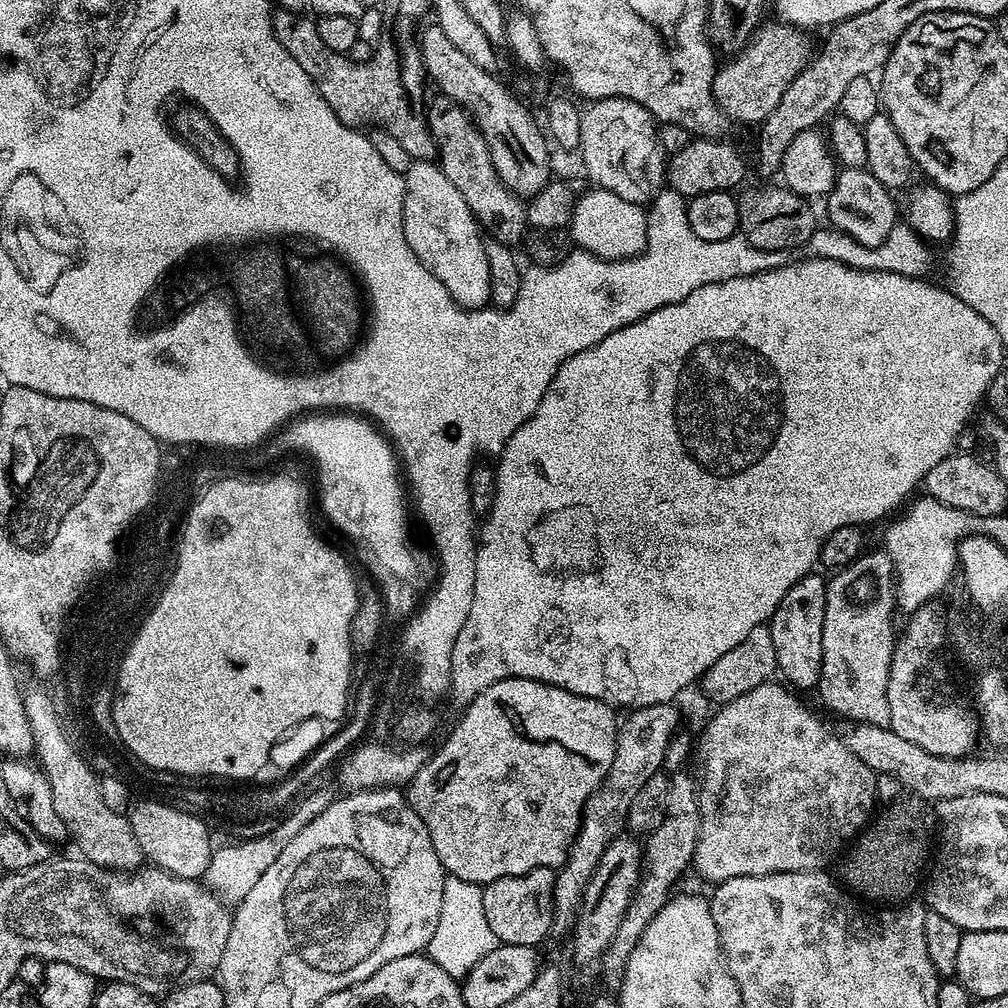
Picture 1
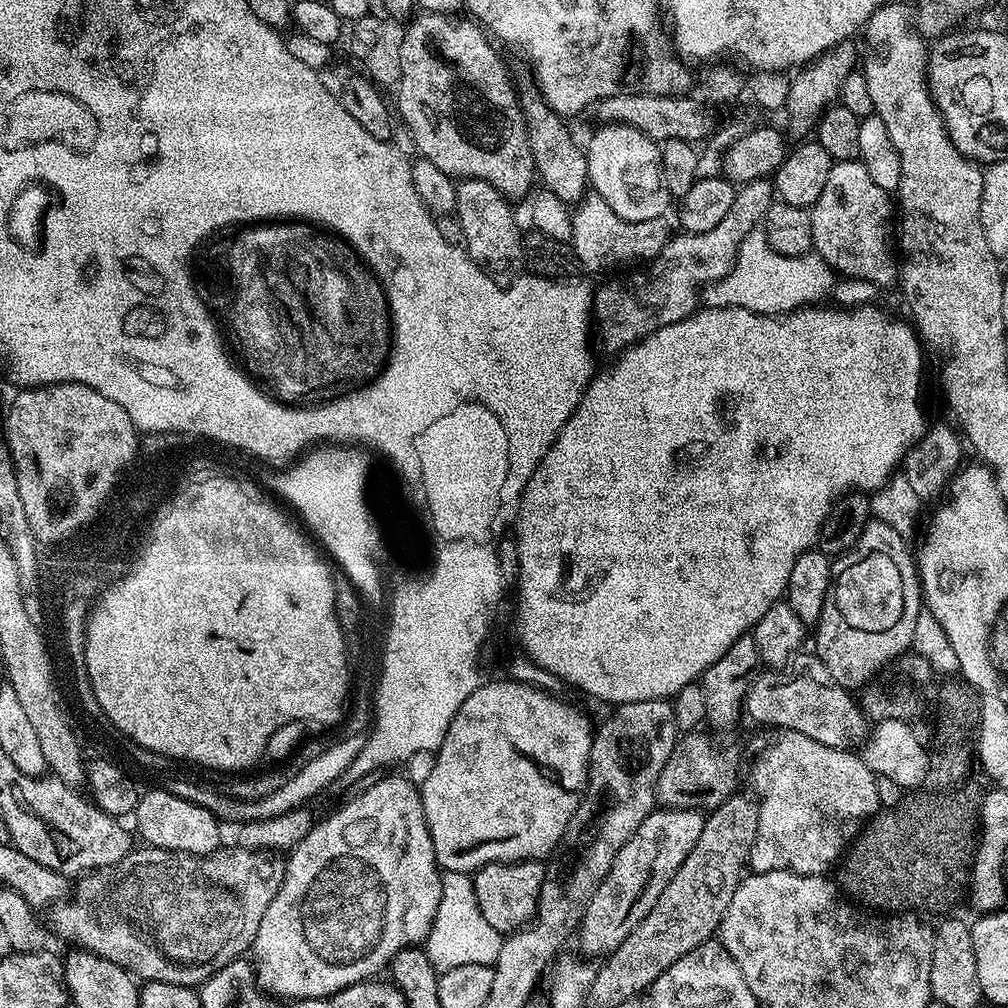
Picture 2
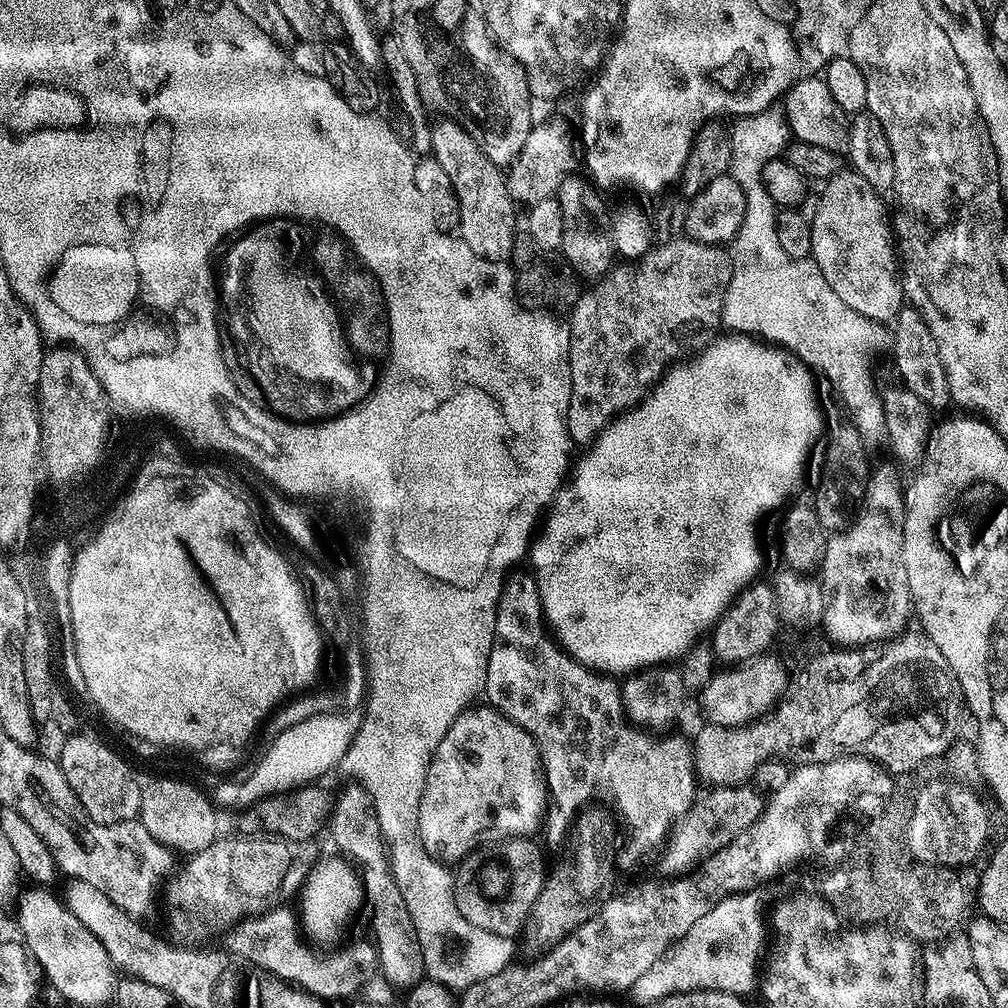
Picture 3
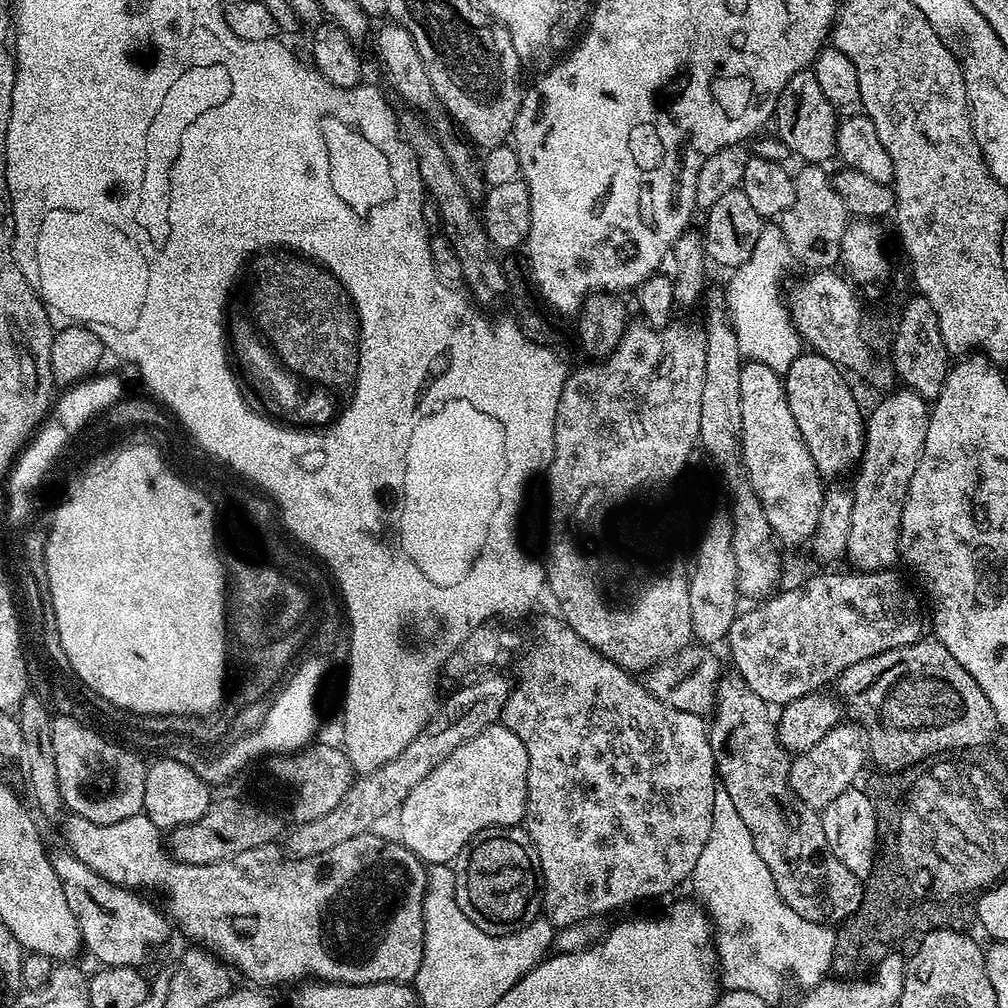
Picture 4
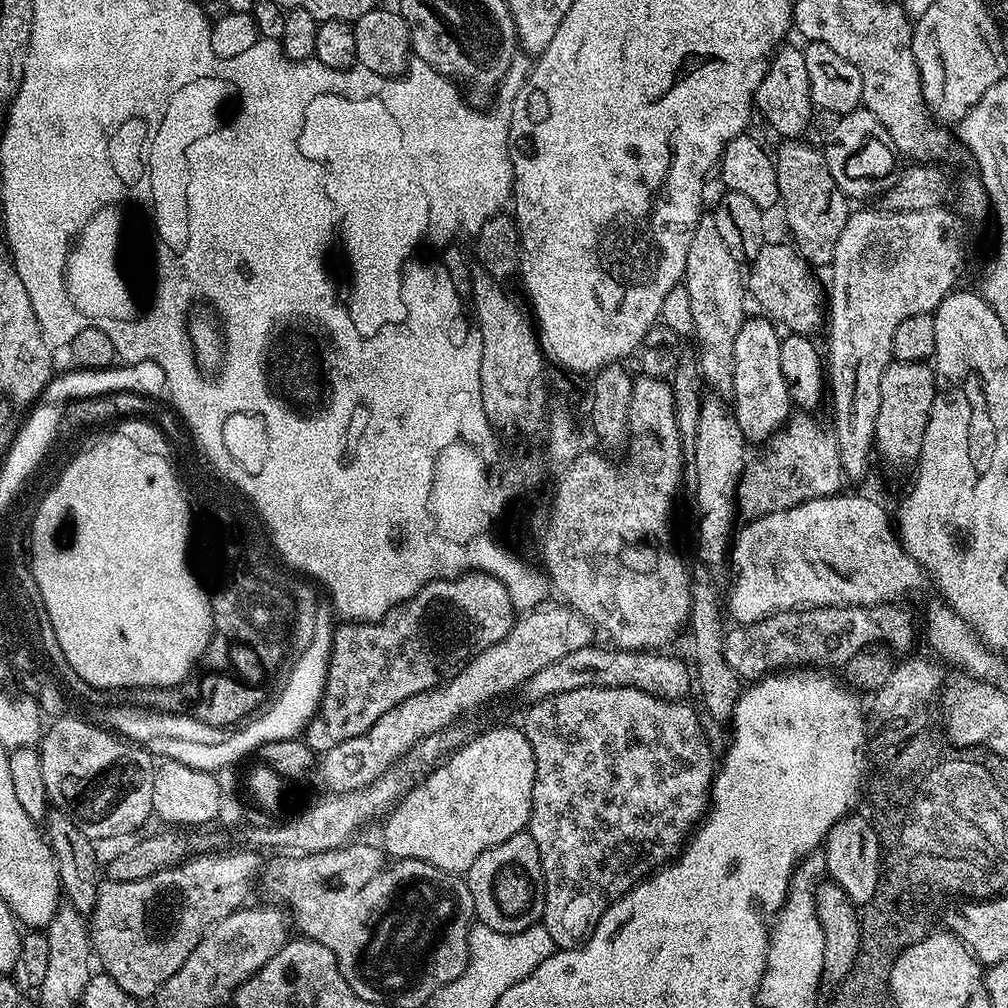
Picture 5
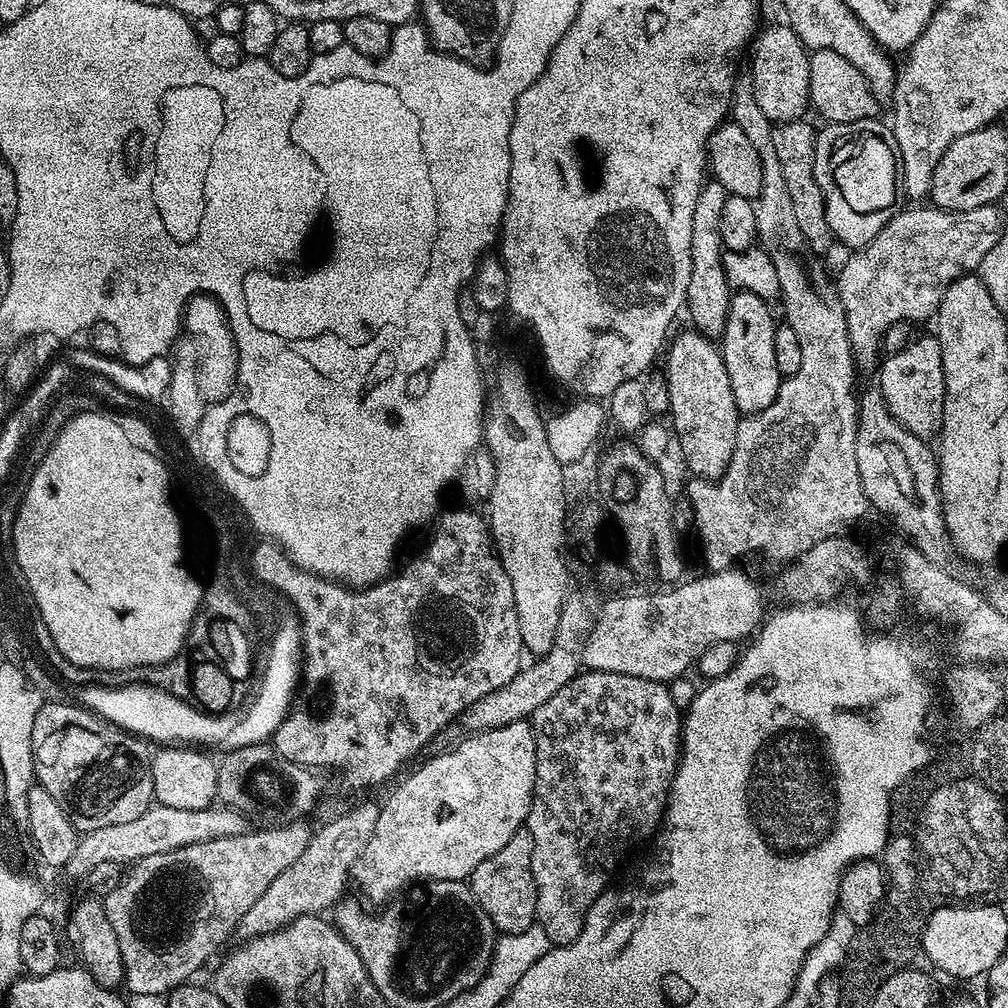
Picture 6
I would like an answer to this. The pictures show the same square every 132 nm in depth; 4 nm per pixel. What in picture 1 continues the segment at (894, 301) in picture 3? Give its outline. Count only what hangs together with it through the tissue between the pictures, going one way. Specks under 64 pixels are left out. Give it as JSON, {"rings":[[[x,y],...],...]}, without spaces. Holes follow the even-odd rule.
{"rings":[[[847,168],[837,173],[835,186],[829,192],[828,216],[837,231],[843,232],[859,242],[861,246],[873,249],[880,245],[897,225],[896,208],[891,193],[884,188],[867,169]]]}

